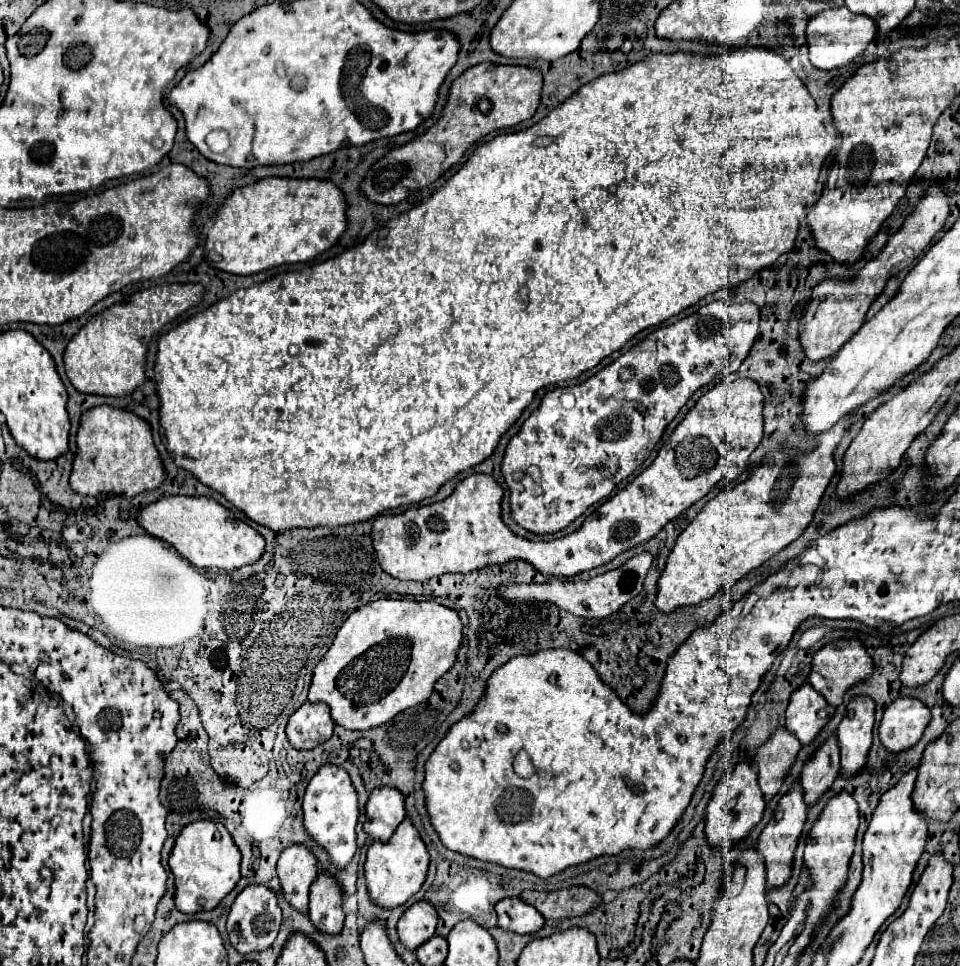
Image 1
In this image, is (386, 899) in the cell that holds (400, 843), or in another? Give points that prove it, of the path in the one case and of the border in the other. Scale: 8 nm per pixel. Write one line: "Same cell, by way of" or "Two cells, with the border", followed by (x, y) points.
Same cell, by way of (397, 871)

